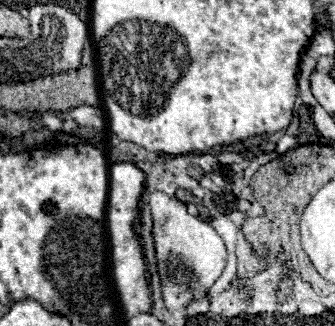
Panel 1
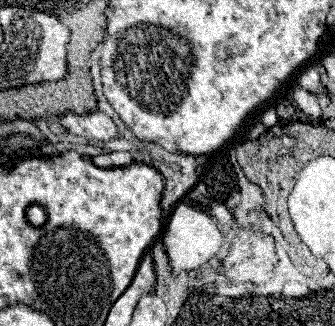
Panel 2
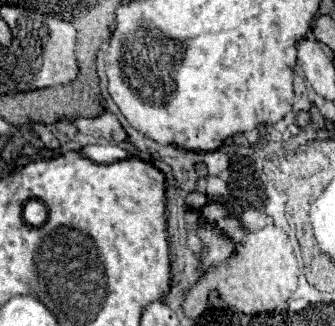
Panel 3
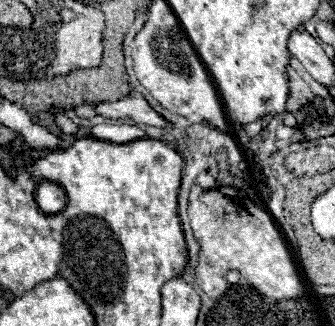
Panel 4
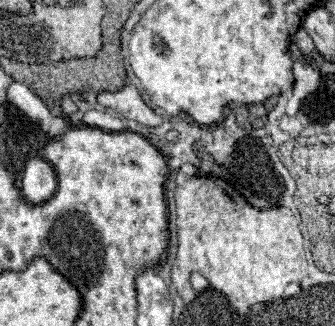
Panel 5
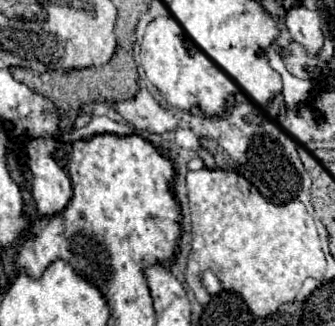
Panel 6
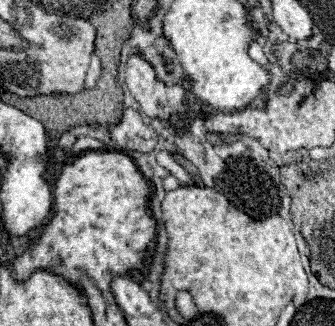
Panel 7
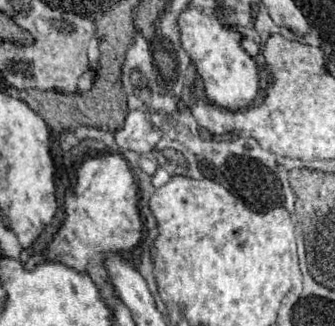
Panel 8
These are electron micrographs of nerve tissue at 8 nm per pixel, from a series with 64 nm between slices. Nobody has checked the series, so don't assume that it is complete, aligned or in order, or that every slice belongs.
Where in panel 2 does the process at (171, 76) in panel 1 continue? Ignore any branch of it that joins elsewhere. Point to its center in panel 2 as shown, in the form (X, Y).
(196, 76)

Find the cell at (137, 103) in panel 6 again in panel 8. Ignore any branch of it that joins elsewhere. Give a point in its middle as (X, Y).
(137, 136)

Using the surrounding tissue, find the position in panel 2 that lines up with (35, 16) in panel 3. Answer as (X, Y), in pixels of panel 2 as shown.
(27, 14)

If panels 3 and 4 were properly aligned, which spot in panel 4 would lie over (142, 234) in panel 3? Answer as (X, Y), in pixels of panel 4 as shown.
(156, 218)

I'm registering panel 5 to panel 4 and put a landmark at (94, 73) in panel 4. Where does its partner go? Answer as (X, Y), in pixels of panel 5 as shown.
(89, 59)

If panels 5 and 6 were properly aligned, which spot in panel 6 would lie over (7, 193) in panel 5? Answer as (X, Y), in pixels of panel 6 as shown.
(21, 203)

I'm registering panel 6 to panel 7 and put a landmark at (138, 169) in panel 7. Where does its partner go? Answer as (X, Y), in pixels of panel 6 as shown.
(155, 151)

